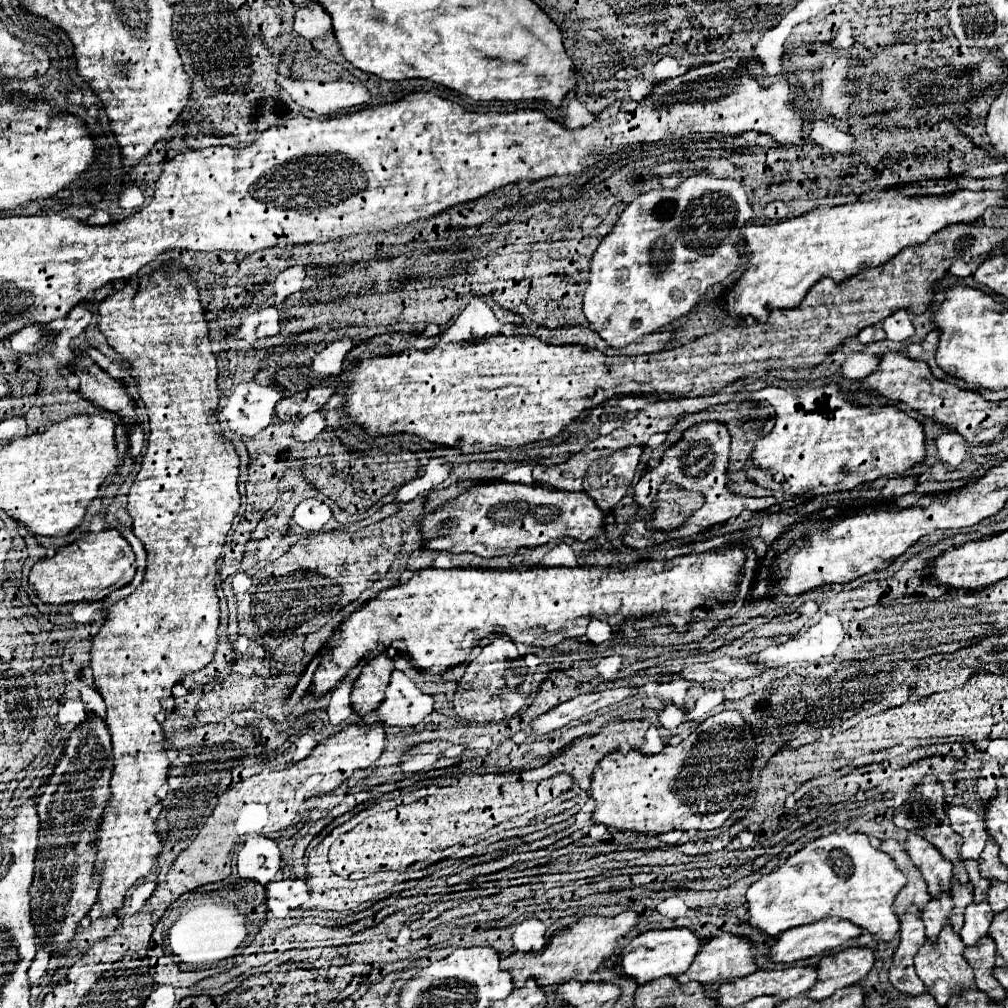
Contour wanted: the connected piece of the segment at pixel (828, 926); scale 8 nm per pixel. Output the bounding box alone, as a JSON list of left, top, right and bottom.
[767,919,861,963]

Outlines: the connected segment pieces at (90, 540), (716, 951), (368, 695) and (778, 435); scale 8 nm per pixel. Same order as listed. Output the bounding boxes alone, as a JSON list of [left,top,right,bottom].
[[29,529,135,605],[677,933,757,985],[351,655,393,717],[753,383,925,497]]

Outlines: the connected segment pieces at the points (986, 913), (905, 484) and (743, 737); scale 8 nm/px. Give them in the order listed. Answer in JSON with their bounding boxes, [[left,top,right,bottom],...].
[[959,901,993,945],[881,477,917,499],[591,711,755,835]]

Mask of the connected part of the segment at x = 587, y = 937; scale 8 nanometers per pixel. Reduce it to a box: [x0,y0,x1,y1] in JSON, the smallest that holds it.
[525,911,639,987]

